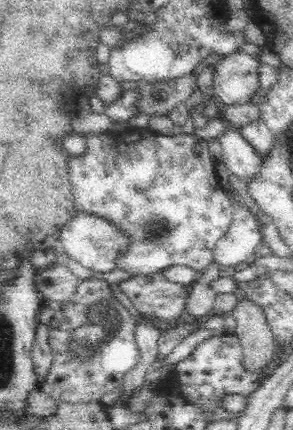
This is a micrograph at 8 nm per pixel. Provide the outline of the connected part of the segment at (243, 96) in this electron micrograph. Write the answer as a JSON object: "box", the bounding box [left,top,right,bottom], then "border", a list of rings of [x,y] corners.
{"box":[207,51,261,104],"border":[[[244,51],[223,55],[207,75],[211,92],[224,104],[253,101],[254,92],[261,90],[256,57]]]}

